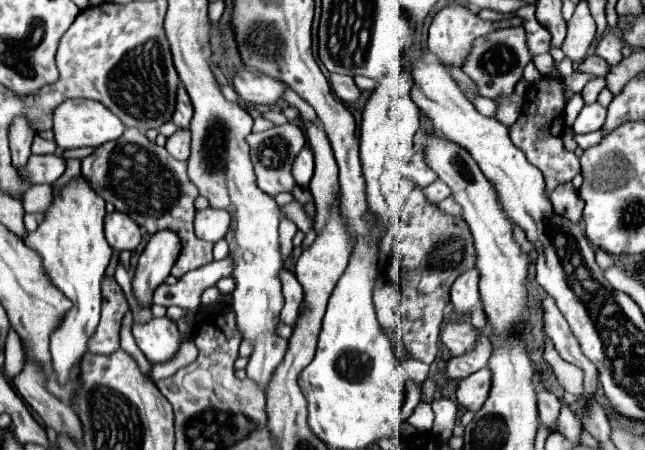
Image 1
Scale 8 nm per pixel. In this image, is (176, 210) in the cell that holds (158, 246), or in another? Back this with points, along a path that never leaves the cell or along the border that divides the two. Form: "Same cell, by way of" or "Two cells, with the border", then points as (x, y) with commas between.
Two cells, with the border (151, 235), (165, 229), (178, 233), (181, 242), (181, 252), (172, 268), (171, 274)

